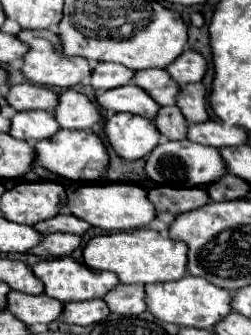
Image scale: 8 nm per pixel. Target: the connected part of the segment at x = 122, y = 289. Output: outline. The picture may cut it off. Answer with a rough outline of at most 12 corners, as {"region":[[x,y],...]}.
{"region":[[118,284],[104,302],[110,312],[136,316],[146,310],[144,286]]}

